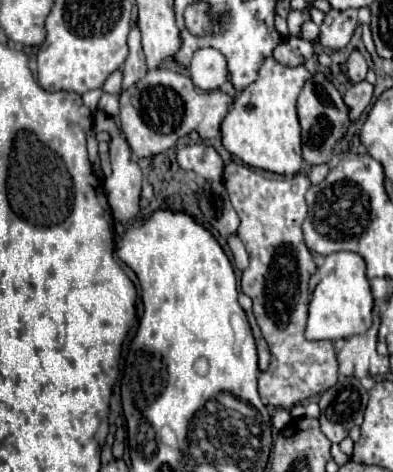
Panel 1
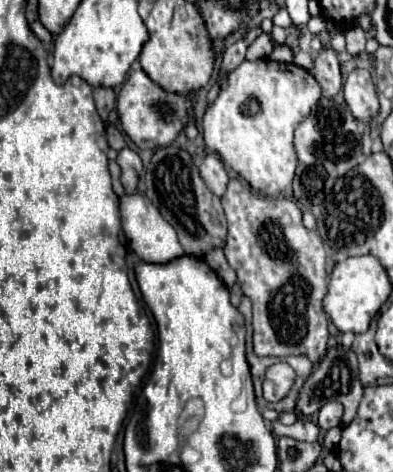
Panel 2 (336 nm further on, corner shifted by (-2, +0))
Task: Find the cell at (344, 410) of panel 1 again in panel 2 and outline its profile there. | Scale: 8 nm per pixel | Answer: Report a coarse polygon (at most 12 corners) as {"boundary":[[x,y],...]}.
{"boundary":[[327,402],[319,410],[323,430],[341,426],[343,406]]}

